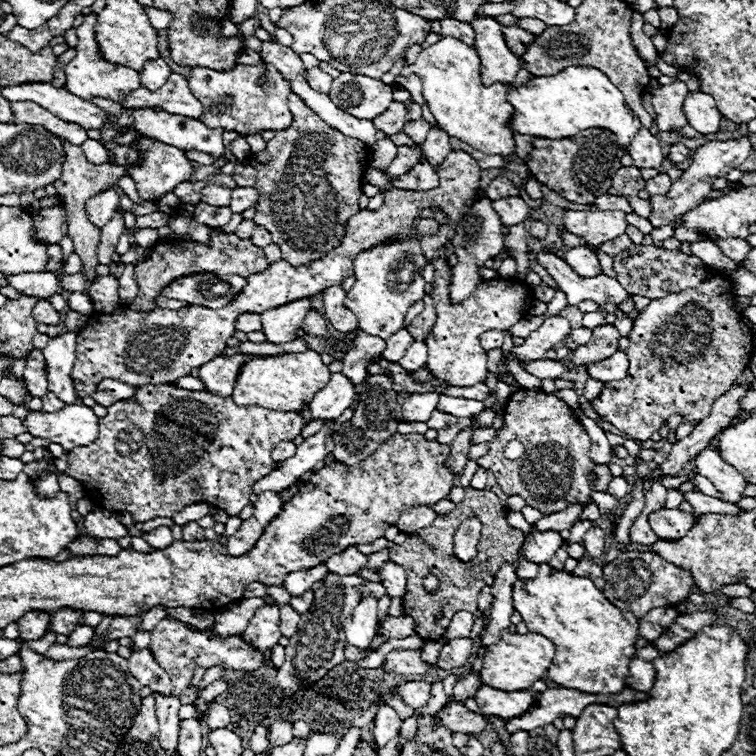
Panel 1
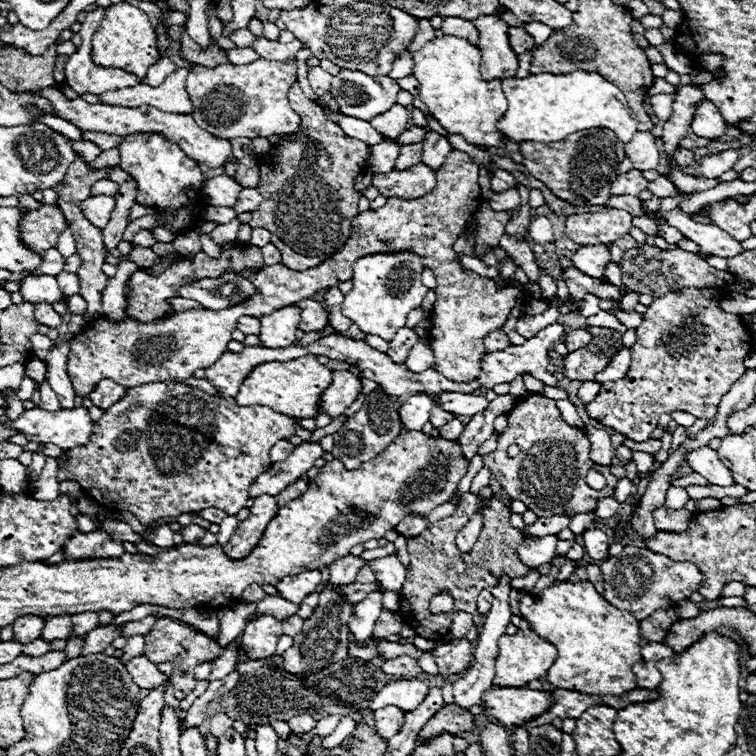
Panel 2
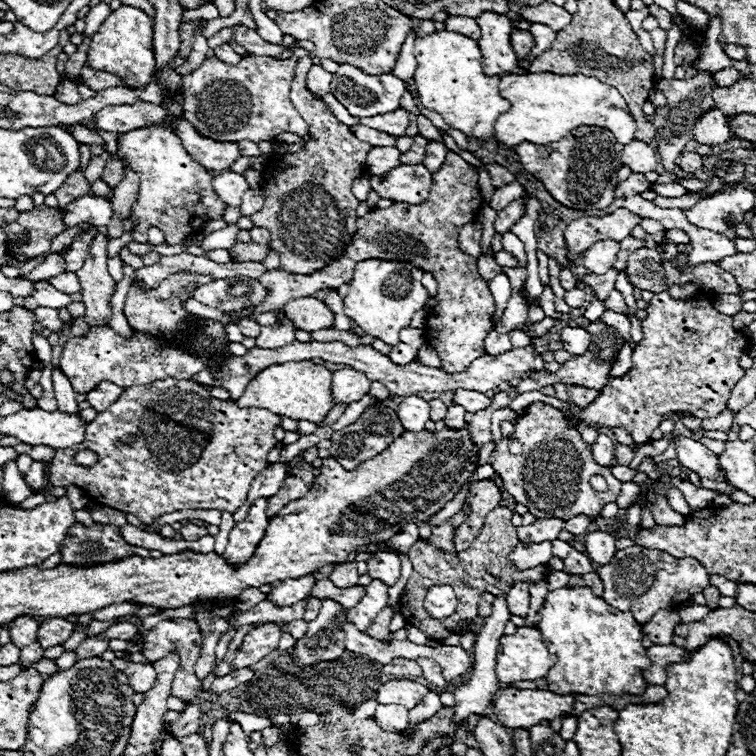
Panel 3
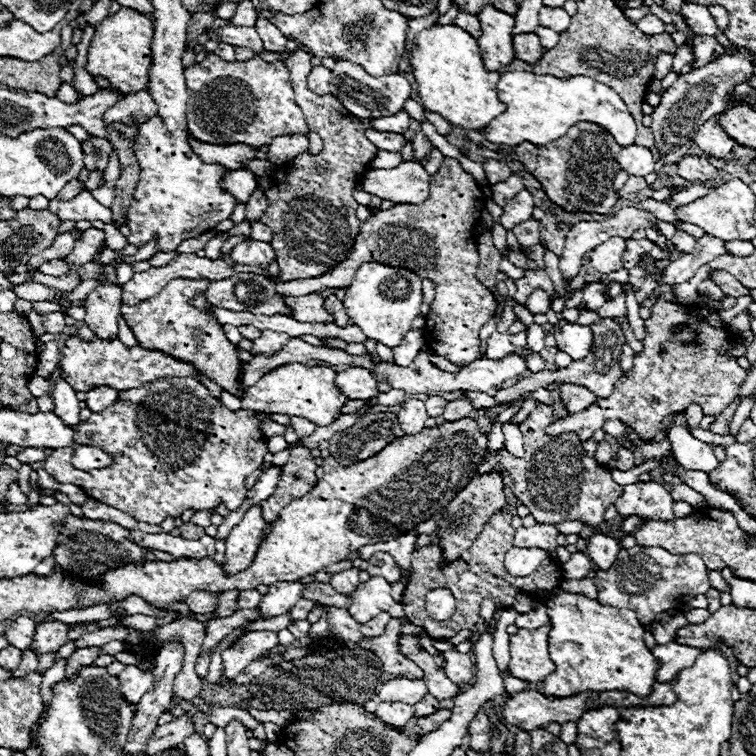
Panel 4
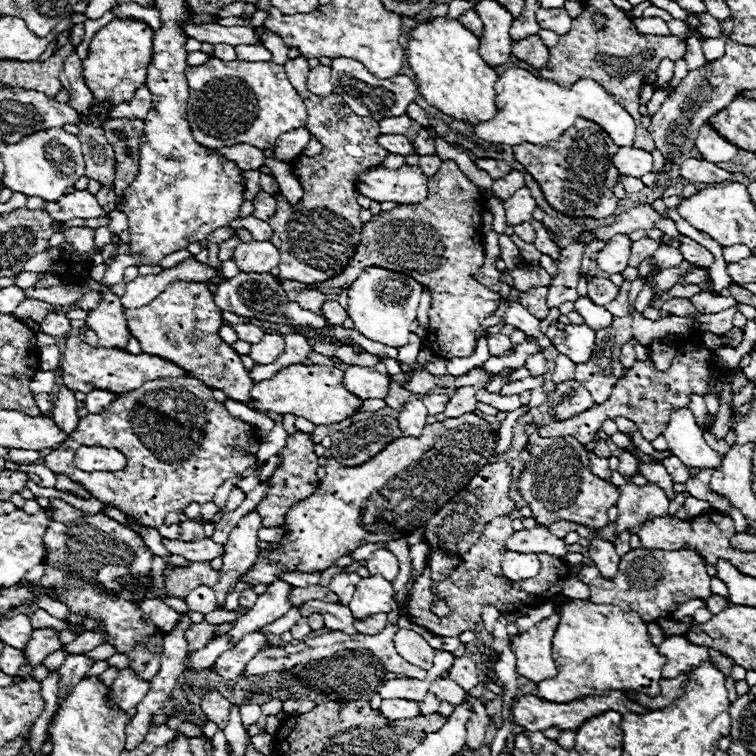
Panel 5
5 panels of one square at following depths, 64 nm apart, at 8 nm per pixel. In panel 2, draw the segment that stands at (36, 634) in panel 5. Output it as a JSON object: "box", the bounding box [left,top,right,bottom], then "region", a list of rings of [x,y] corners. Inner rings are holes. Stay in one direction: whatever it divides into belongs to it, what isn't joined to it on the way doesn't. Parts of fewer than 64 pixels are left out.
{"box":[42,614,72,642],"region":[[[68,614],[62,616],[50,616],[44,622],[42,630],[42,640],[44,642],[54,642],[54,640],[66,640],[72,632],[72,620]]]}

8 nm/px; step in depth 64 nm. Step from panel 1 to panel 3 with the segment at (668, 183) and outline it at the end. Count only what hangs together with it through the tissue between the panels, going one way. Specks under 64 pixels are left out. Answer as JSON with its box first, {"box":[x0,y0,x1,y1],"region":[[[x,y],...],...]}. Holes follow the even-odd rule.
{"box":[652,184,688,198],"region":[[[656,184],[656,186],[652,186],[652,190],[660,196],[668,196],[668,198],[676,198],[676,196],[682,196],[688,192],[682,184]]]}

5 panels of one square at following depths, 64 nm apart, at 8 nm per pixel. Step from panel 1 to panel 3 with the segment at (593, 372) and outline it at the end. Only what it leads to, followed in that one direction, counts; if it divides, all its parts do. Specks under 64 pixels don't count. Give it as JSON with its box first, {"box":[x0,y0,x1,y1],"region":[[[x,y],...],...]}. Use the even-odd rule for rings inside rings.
{"box":[612,344,632,378],"region":[[[624,344],[624,348],[620,350],[616,362],[614,362],[614,370],[612,370],[612,376],[618,378],[622,374],[626,374],[632,366],[632,346],[630,344]]]}

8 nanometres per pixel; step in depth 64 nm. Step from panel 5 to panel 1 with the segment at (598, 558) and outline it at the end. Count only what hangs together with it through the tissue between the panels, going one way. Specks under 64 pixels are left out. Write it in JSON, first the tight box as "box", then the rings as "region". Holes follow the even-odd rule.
{"box":[584,526,606,558],"region":[[[592,526],[586,534],[584,534],[584,548],[586,554],[592,558],[600,558],[606,552],[606,532],[602,528]]]}

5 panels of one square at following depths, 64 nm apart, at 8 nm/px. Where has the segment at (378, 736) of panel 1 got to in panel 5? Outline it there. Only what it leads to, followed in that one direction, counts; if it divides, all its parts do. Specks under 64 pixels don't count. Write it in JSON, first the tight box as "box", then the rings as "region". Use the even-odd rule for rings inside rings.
{"box":[380,698,420,718],"region":[[[400,698],[382,700],[380,710],[382,710],[382,714],[386,714],[386,718],[414,718],[420,714],[418,702],[400,700]]]}

